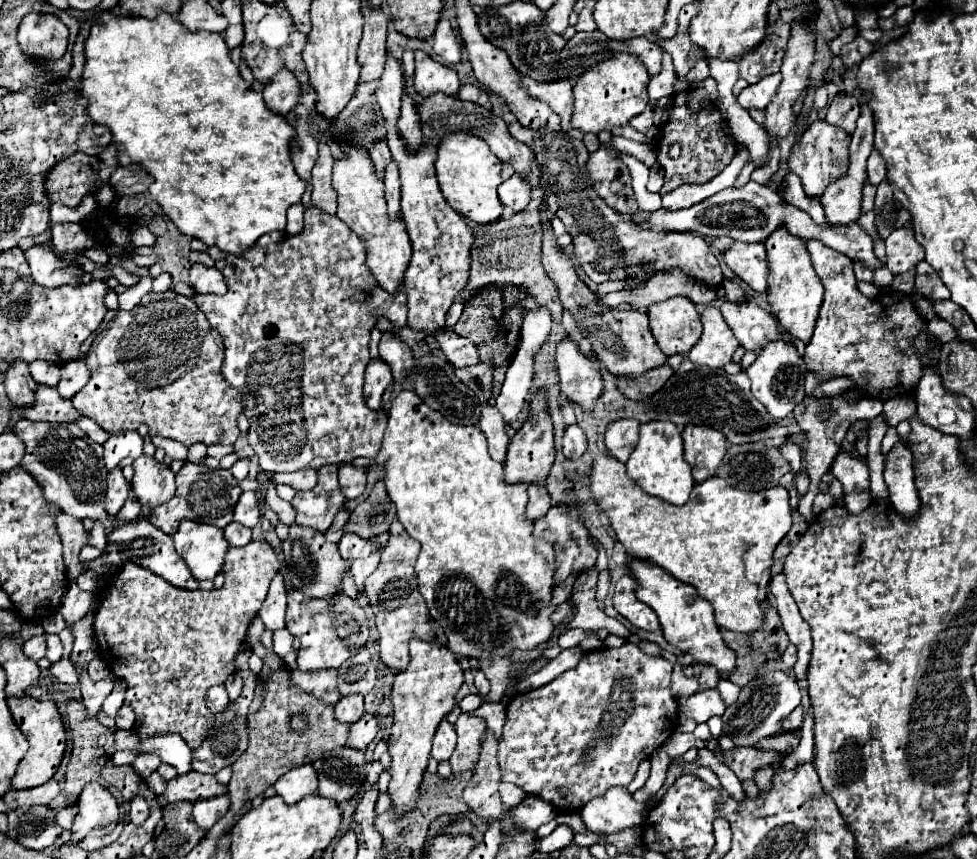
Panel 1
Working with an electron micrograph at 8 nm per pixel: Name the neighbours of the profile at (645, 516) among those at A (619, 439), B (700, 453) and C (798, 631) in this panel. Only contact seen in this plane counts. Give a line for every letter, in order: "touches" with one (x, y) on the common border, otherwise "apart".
A: touches (617, 459)
B: touches (706, 479)
C: touches (767, 587)

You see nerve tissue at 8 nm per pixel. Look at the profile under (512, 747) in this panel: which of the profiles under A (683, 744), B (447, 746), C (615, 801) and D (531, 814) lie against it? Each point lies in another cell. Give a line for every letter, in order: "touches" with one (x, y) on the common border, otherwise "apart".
A: touches (668, 739)
B: apart
C: touches (602, 795)
D: touches (545, 801)

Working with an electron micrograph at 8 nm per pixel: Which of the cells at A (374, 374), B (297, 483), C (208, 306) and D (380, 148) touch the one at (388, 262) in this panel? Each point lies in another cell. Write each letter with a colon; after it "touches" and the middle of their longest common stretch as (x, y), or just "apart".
A: apart
B: apart
C: touches (366, 257)
D: touches (374, 165)

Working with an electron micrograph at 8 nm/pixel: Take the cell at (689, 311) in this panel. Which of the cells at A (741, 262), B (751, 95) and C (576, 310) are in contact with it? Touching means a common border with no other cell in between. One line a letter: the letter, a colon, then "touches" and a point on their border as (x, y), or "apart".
A: apart
B: apart
C: touches (653, 336)

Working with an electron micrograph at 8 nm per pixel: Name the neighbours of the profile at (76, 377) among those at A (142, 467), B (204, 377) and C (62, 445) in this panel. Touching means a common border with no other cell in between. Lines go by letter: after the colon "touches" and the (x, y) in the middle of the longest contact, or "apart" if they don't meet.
A: apart
B: touches (88, 379)
C: apart

